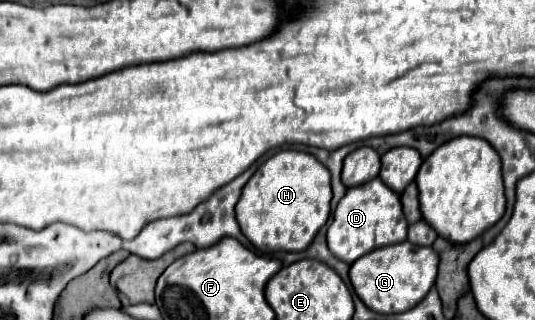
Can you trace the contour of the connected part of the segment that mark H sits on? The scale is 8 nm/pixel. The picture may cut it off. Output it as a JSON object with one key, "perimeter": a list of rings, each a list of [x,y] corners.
{"perimeter":[[[282,150],[268,158],[248,180],[236,204],[242,234],[262,252],[300,252],[310,246],[330,216],[330,174],[312,154]]]}

